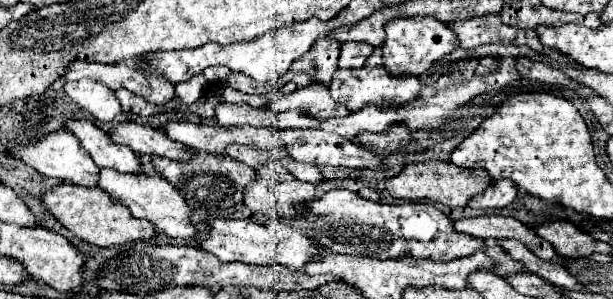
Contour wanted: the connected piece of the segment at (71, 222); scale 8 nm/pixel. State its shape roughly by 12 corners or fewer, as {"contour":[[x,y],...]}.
{"contour":[[60,184],[42,206],[94,246],[150,240],[156,228],[128,216],[100,188]]}

